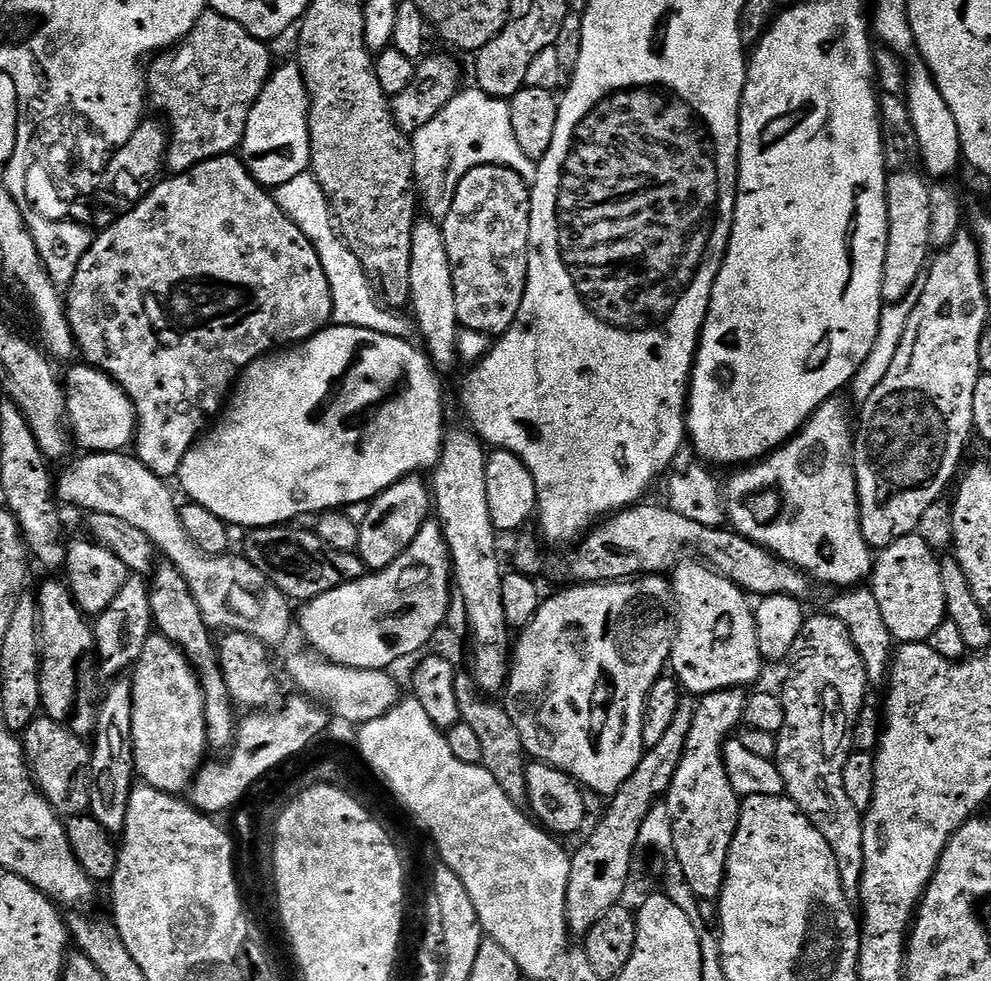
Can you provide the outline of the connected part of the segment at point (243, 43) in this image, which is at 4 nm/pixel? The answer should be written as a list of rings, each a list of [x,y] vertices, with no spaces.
[[[206,10],[181,43],[151,57],[152,65],[146,68],[146,96],[151,107],[153,104],[161,112],[170,133],[169,173],[185,172],[207,160],[235,153],[243,145],[250,110],[274,71],[268,48],[238,22]]]

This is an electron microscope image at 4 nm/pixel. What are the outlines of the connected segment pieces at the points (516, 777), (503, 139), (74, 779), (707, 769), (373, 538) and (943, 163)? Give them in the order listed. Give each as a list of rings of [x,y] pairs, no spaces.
[[[468,674],[457,675],[454,691],[458,694],[461,721],[473,727],[480,739],[482,766],[490,774],[494,774],[494,782],[498,782],[498,786],[502,786],[502,794],[506,794],[506,798],[510,798],[510,802],[514,802],[518,806],[527,805],[526,774],[530,760],[522,746],[522,734],[518,734],[518,726],[514,726],[514,718],[510,718],[507,707],[503,703],[495,704],[495,699],[480,692]]]
[[[467,88],[457,92],[438,118],[433,118],[411,137],[418,196],[423,211],[425,208],[436,222],[443,222],[446,214],[450,214],[458,182],[478,166],[502,164],[513,168],[523,180],[532,182],[536,178],[537,161],[522,154],[522,146],[518,146],[518,138],[514,136],[511,103],[486,94],[481,88]]]
[[[37,718],[22,734],[24,761],[40,793],[50,802],[57,816],[82,816],[91,806],[93,777],[91,774],[92,748],[85,737],[76,736],[66,726],[47,718]]]
[[[727,688],[708,692],[699,697],[693,726],[687,739],[686,752],[666,797],[669,809],[674,813],[672,848],[674,861],[681,866],[693,894],[704,902],[716,902],[720,899],[720,891],[724,889],[724,878],[728,875],[728,855],[740,821],[742,800],[737,796],[724,765],[724,745],[744,724],[744,711],[748,705],[748,698],[749,693],[743,688]]]
[[[419,475],[406,476],[398,481],[394,486],[390,486],[384,492],[379,492],[375,500],[367,505],[368,513],[365,514],[364,520],[359,521],[360,525],[360,546],[358,555],[363,561],[365,569],[372,572],[380,572],[388,568],[418,538],[418,530],[428,519],[434,508],[434,501],[429,485],[424,484]]]
[[[916,58],[916,61],[910,64],[906,99],[910,118],[914,122],[914,134],[920,147],[918,160],[921,165],[924,163],[923,171],[929,177],[936,176],[932,178],[938,180],[948,178],[948,175],[962,164],[962,142],[958,134],[958,122],[954,122],[954,114],[946,98],[942,98],[936,80],[932,77],[932,71],[923,59]]]

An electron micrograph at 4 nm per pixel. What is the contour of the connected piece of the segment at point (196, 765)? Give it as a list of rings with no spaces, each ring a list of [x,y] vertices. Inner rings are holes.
[[[153,634],[146,646],[142,646],[140,660],[130,679],[134,694],[135,775],[159,792],[187,793],[205,763],[204,752],[209,751],[200,677],[177,644]]]

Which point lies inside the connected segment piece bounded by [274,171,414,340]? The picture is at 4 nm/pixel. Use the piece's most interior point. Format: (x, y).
(354, 303)

